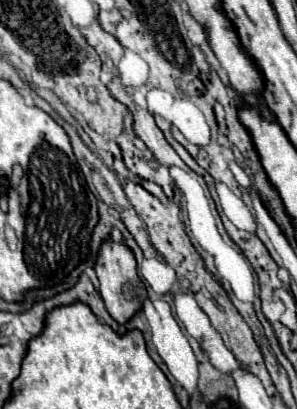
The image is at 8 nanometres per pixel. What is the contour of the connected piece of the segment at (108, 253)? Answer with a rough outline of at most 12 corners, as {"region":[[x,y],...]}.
{"region":[[100,244],[94,270],[106,310],[120,324],[142,308],[146,286],[132,250]]}

